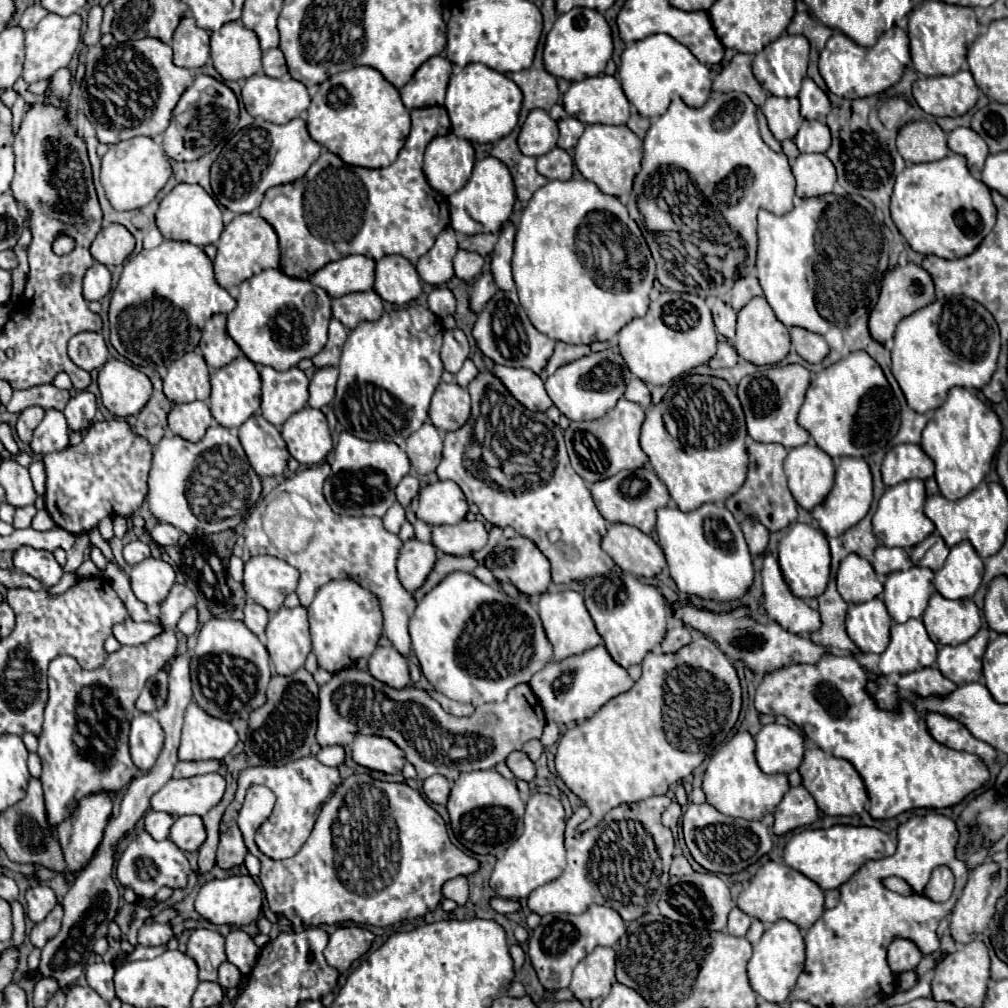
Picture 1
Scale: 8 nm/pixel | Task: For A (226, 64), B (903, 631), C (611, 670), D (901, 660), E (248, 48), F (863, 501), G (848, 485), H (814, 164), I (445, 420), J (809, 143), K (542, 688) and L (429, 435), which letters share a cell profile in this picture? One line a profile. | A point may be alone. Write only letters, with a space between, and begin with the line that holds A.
A E
B D
C K
F G
H
I
J
L

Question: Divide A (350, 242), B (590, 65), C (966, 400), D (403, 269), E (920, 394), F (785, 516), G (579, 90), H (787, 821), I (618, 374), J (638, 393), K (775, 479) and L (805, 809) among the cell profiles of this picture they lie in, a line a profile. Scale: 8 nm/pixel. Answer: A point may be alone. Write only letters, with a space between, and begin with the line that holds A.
A
B
C
D
E
F K
G
H L
I
J

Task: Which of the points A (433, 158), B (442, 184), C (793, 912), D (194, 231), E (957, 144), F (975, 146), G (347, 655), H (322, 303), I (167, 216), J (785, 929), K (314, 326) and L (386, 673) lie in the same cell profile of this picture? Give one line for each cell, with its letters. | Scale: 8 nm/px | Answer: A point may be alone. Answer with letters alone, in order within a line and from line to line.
A B
C
D I
E F
G
H K
J
L

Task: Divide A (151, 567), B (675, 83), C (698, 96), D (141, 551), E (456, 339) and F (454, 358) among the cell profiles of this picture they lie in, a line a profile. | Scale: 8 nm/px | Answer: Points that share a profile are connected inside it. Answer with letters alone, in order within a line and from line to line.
A
B C
D
E F

